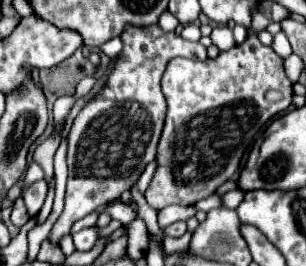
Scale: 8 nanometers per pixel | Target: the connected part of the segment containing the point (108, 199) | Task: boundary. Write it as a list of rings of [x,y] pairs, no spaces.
[[[156,24],[144,28],[126,26],[120,38],[124,48],[106,88],[82,108],[68,134],[66,206],[50,232],[52,242],[70,234],[70,226],[76,220],[104,204],[116,202],[122,192],[138,182],[146,164],[156,158],[156,146],[166,118],[166,98],[160,90],[166,64],[176,56],[192,60],[208,58],[200,42],[188,42],[174,32],[162,32]]]

